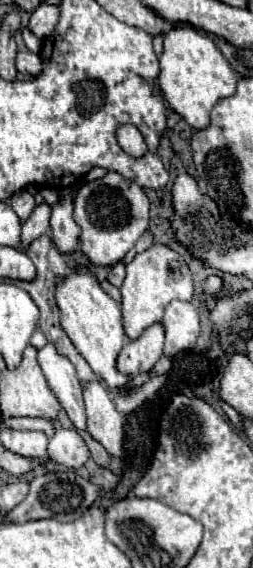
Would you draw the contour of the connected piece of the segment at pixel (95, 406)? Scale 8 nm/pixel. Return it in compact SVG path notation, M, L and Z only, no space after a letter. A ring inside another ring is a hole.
M93 382L83 388L87 428L93 440L97 440L111 456L123 456L123 418L115 410L103 384Z

